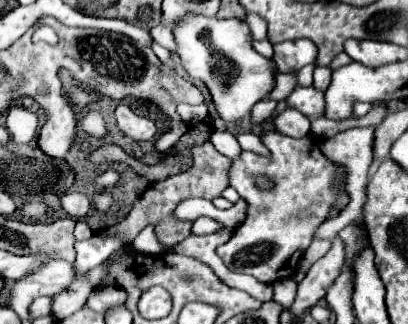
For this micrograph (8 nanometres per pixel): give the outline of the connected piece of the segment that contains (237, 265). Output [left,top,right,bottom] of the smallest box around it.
[218,132,348,284]

